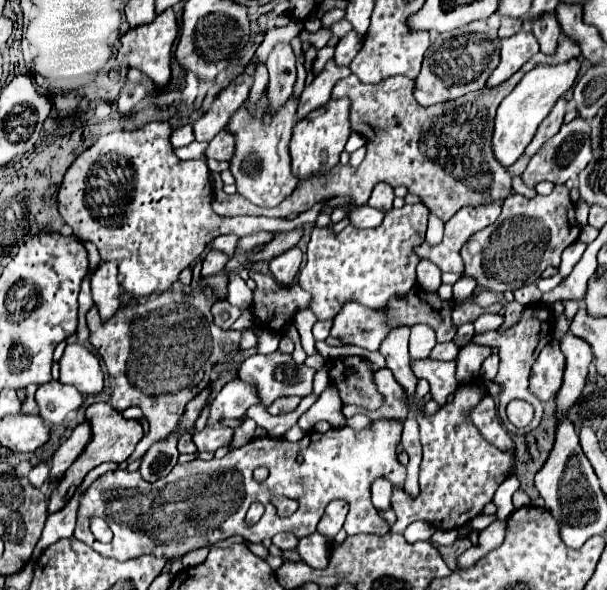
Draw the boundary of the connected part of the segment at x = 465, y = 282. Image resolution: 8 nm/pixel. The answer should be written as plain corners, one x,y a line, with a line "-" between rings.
461,277
455,285
453,285
453,299
467,299
473,291
475,291
475,287
477,287
477,283
475,283
475,279
471,279
471,277

